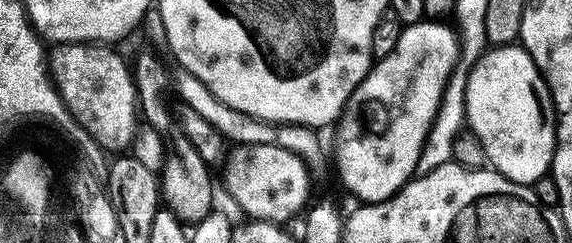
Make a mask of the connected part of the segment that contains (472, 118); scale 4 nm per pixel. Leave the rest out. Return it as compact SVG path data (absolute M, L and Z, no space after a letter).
M518 43L486 49L471 67L465 106L466 127L485 146L487 163L494 171L528 186L550 173L555 157L555 103L539 67Z

